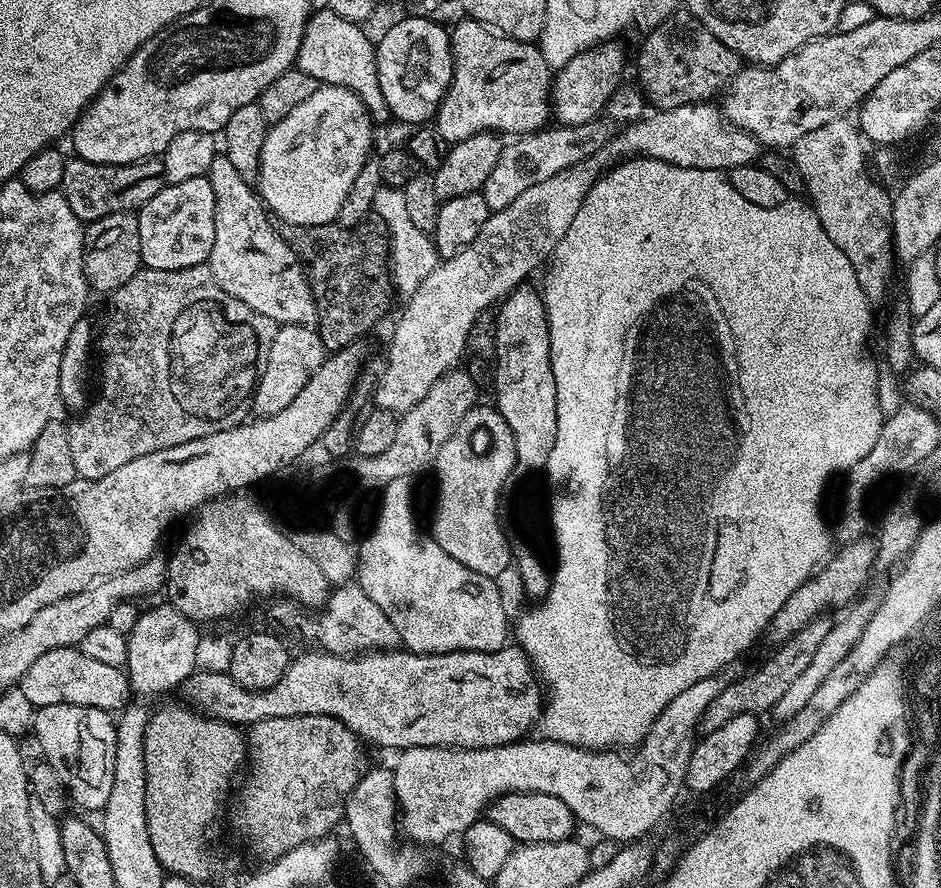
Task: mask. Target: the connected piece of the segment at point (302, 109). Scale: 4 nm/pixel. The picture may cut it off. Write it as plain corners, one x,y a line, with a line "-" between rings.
319,85
314,94
290,110
285,118
269,127
260,155
256,188
265,207
285,225
324,225
333,223
350,187
371,155
374,121
356,94
346,87

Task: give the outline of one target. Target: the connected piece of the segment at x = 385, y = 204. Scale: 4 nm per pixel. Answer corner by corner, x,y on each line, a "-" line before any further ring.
381,183
380,188
374,194
374,216
388,227
386,239
388,242
388,270
392,273
392,287
395,295
407,298
430,278
430,274
438,267
436,255
436,242
429,233
418,230
406,211
406,194
403,188
392,188

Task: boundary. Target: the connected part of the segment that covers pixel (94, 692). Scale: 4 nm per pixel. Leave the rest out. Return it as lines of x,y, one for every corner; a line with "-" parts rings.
79,646
49,650
26,671
18,687
30,700
36,710
46,706
69,704
97,708
109,714
116,714
129,703
130,685
124,668
109,666
90,658

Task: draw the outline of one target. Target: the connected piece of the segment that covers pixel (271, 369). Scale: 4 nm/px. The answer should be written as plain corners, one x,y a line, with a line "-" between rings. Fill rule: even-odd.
302,324
281,325
276,331
274,342
271,343
267,364
256,383
253,413
257,417
273,416
290,406
327,356
328,352
322,344
317,329

